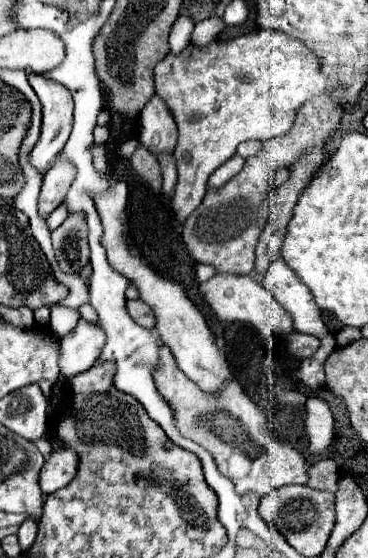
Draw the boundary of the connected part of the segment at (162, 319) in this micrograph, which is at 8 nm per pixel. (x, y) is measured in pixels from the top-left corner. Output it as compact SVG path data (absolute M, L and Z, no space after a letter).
M115 182L109 190L101 192L101 194L93 194L93 202L97 208L97 214L101 218L103 224L103 246L107 250L107 260L111 264L111 268L115 268L119 274L123 274L125 278L131 280L131 284L137 288L139 292L139 300L145 302L153 314L155 314L155 330L159 332L161 340L171 348L179 368L193 380L197 382L205 392L219 392L223 382L231 380L231 370L227 360L219 354L213 334L209 330L209 326L205 324L203 314L197 310L197 306L187 298L185 290L173 282L173 280L165 280L159 274L155 274L125 242L125 226L123 226L123 210L127 206L127 182Z

